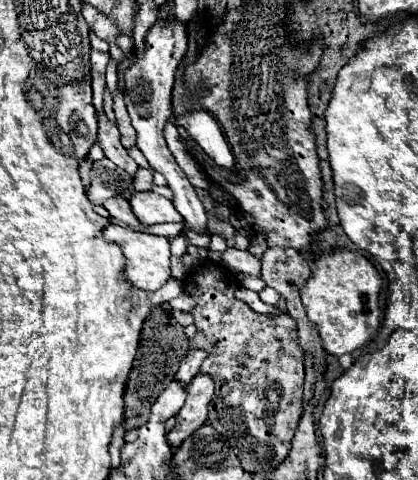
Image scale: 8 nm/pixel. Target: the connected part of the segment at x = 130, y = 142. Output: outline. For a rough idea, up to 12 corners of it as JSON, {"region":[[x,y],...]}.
{"region":[[122,89],[114,97],[114,115],[122,135],[122,145],[132,149],[136,133],[124,107]]}

